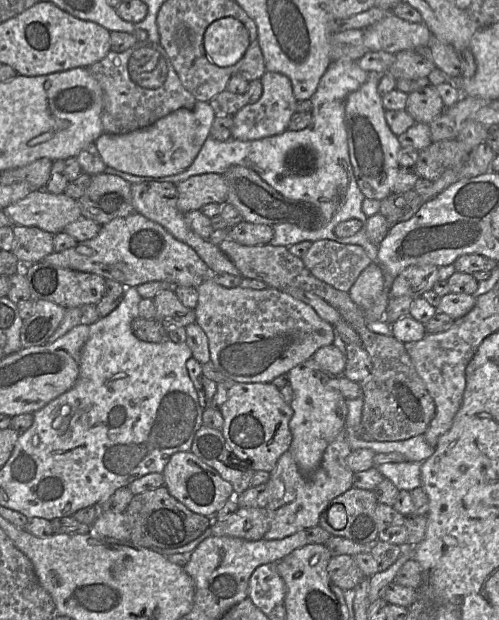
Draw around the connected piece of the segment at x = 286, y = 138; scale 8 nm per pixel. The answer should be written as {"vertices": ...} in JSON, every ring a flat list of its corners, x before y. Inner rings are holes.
{"vertices":[[342,57,332,61,321,77,317,90,310,99,313,104,311,122,302,130,287,129,279,135,252,141,236,139,219,141,209,136,191,166,174,175,138,176,108,166,104,172,119,176,131,184,147,181,177,184,193,175,203,173,223,175,232,166,244,166,254,170,284,197,309,203,317,212,318,223,313,227,291,223,279,223,272,226,274,236,269,242,271,245,289,247,302,241,314,242,321,239,344,244,341,238,335,235,334,229,340,222,351,219,356,219,362,224,359,205,362,205,365,198,358,187,349,158,345,102,347,96,359,89,368,78,369,73,361,69,357,61]]}

